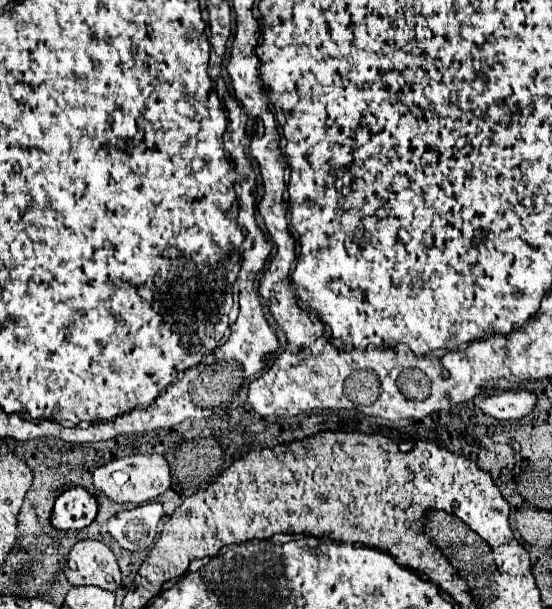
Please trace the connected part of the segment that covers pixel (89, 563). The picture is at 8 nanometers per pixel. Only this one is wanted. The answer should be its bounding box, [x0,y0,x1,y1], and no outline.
[65,541,121,591]

